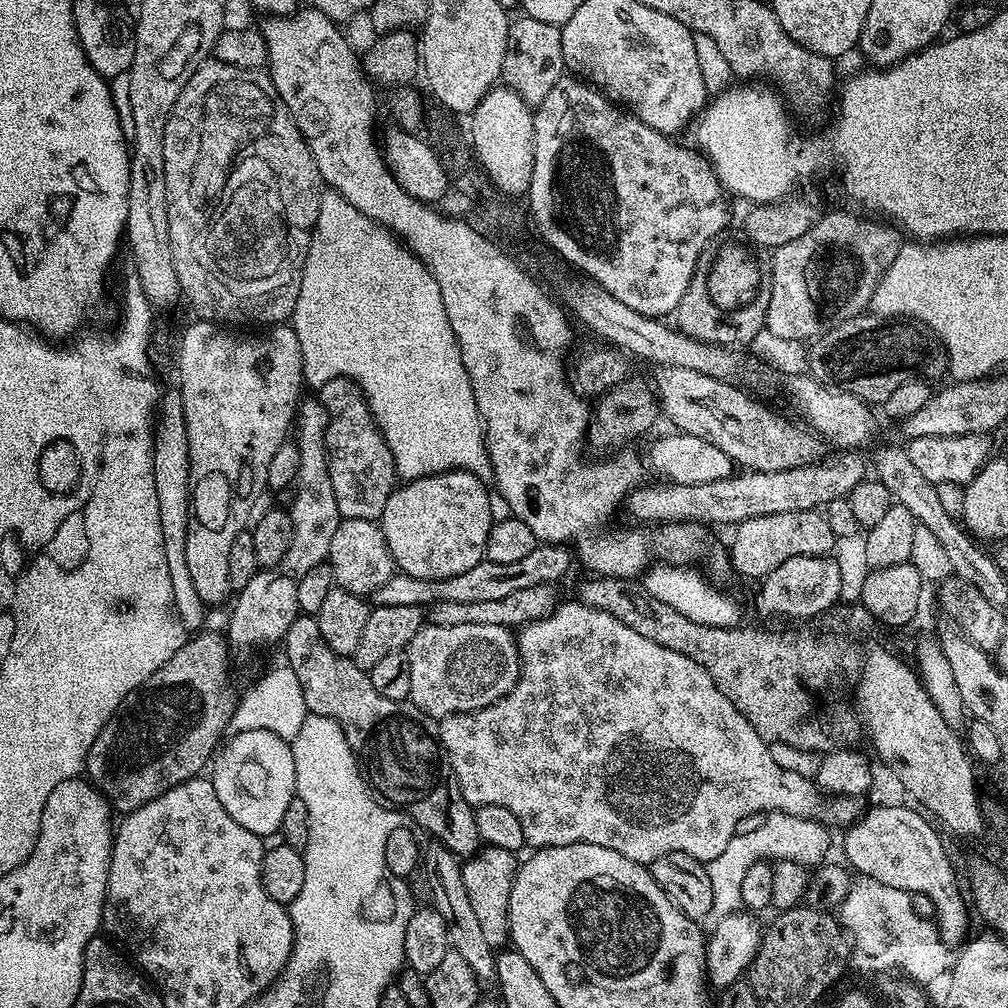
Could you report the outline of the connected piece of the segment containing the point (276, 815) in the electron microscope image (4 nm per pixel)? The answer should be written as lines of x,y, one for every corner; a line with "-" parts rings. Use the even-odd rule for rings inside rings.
264,730
237,731
235,735
211,761
210,779
214,794
218,802
222,802
226,814
230,814
238,826
246,826
246,830
261,838
275,837
286,815
286,806
297,799
292,745
278,738
278,734

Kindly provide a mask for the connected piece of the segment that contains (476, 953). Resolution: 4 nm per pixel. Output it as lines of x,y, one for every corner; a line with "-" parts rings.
432,842
422,852
422,872
428,883
428,892
432,895
431,907
442,914
442,922
446,922
446,934
451,951
462,954
462,958
474,970
474,978
478,978
481,989
496,988
496,952
486,942
482,929
478,927
478,918
470,906
470,898
466,898
466,886
462,883
462,860
442,843

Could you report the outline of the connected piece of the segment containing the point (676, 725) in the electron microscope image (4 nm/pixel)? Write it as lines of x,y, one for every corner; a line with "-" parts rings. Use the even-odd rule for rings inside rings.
576,598
566,601
565,604
564,601
557,603
550,615
519,629
518,647
522,667
515,686
501,700
490,706
443,717
439,721
439,741
448,755
452,776
464,801
472,805
473,809
482,806
506,806
506,810
511,810
514,818
518,818
524,839
529,845
532,844
533,849
593,844
618,850
618,854
645,866
651,866
654,858
662,858
662,854
675,852
690,854
690,858
707,862
725,849
732,836
735,836
735,826
742,818
759,812
781,812
796,815
802,820
820,816
819,812
823,810
826,800
825,793
809,777
782,770
782,766
774,762
774,754
768,741
761,738
758,730
750,726
750,722
746,722
734,702
730,702
730,698
726,698
726,694
718,690
714,678
710,678
706,669
686,654
678,654
678,650
666,650
666,646
658,646
658,642
642,638
642,634
630,630
626,622
618,622
614,614
581,604

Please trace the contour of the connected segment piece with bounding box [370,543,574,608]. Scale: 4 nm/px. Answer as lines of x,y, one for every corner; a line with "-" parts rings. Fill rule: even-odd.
541,543
526,558
519,562
490,562
486,558
478,566
470,566
463,574
454,574
454,578
414,578
403,574
392,575
380,589
372,593
373,605
382,606
418,606
424,608
438,602
496,602
518,590
527,590
529,586
555,585
574,565
574,552
566,544

